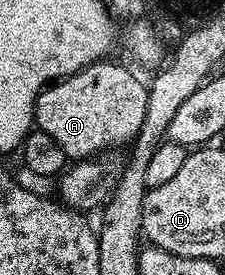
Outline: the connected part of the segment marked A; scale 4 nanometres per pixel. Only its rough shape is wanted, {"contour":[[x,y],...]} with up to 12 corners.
{"contour":[[94,61],[35,100],[68,159],[135,140],[147,85]]}

